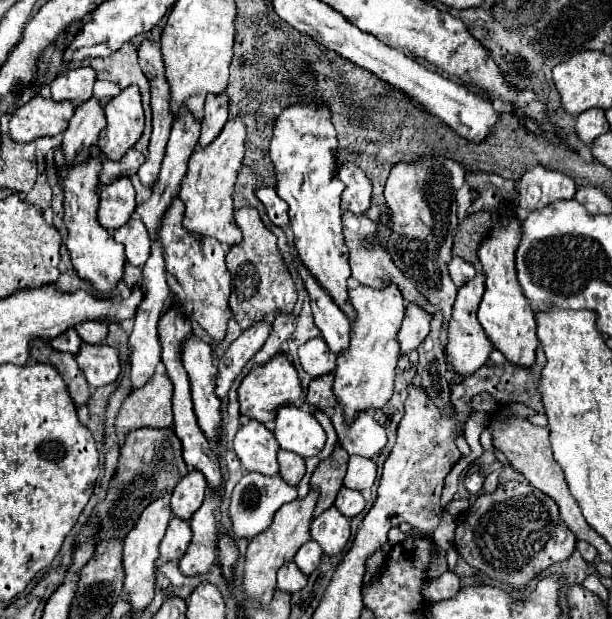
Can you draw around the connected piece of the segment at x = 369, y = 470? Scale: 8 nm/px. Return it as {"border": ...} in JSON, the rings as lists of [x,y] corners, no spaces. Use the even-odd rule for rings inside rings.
{"border":[[[350,456],[348,472],[344,478],[346,488],[368,492],[374,478],[376,478],[376,462],[374,460],[366,460],[364,456]]]}

